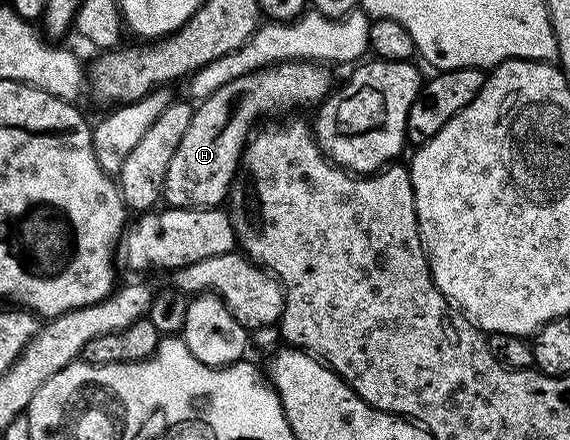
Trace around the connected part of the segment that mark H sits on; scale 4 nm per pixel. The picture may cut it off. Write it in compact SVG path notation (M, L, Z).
M292 59L272 66L258 68L248 75L222 85L213 95L199 100L192 112L192 120L182 136L178 149L174 149L174 157L170 157L170 165L166 169L166 181L162 199L170 207L220 207L228 198L228 193L236 171L240 168L240 157L244 154L244 145L253 134L259 119L267 115L276 115L279 111L288 111L291 107L308 107L319 104L328 98L333 90L332 75L323 62L310 59Z

